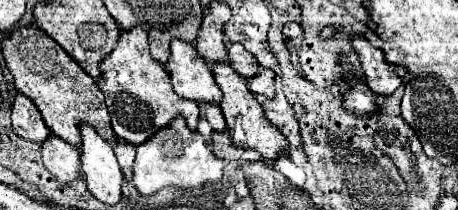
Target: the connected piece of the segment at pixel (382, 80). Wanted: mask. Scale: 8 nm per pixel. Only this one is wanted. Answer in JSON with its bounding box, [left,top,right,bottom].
[354,38,406,96]

